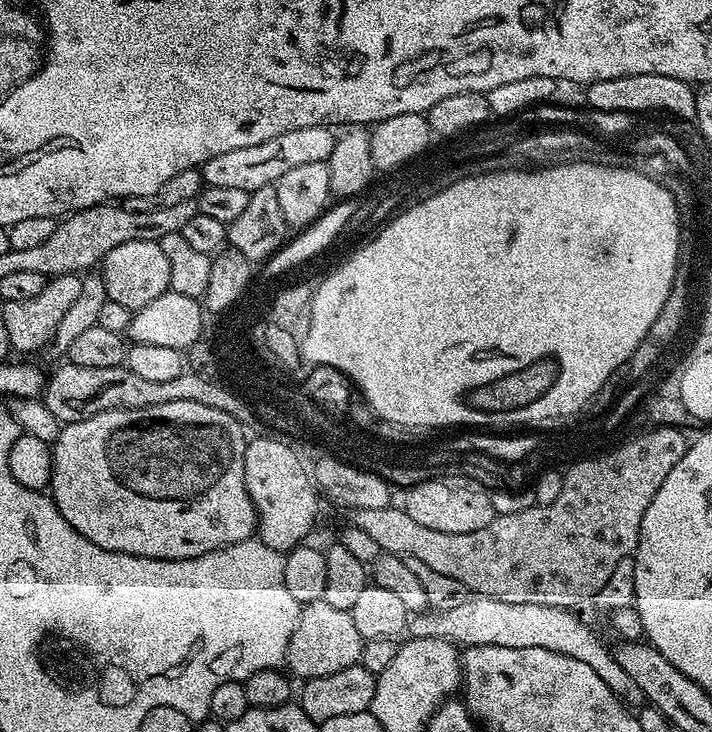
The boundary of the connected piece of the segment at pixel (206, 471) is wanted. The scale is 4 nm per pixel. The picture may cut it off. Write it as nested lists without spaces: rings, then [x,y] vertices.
[[[158,402],[145,408],[119,408],[106,410],[86,418],[82,422],[65,424],[61,427],[56,443],[52,445],[52,482],[50,495],[56,508],[94,546],[102,546],[102,550],[111,552],[131,552],[133,556],[145,556],[155,560],[185,560],[213,552],[215,548],[225,548],[243,540],[253,539],[257,531],[254,502],[250,502],[250,494],[246,490],[244,477],[244,436],[245,425],[222,410],[214,410],[214,406],[204,406],[202,402]]]

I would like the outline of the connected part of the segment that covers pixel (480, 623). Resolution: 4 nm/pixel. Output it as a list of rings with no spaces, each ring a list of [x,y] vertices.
[[[469,595],[462,606],[454,606],[450,610],[425,610],[413,613],[407,622],[405,635],[412,639],[438,637],[452,640],[452,619],[460,616],[461,645],[474,646],[510,646],[514,650],[527,648],[541,648],[554,650],[554,654],[566,654],[566,658],[578,658],[578,662],[586,662],[606,686],[629,709],[636,710],[639,704],[645,703],[644,691],[622,666],[618,666],[615,655],[602,641],[596,637],[596,632],[584,620],[576,617],[577,613],[570,608],[555,608],[554,606],[538,606],[537,604],[523,604],[522,602],[498,602],[498,598],[489,596]]]

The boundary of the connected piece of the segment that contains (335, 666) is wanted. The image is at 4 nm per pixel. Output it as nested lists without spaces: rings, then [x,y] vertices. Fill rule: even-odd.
[[[324,599],[315,600],[303,605],[298,614],[294,634],[290,634],[286,668],[293,677],[300,676],[301,681],[322,678],[322,674],[335,674],[337,670],[346,670],[346,666],[359,664],[363,645],[364,639],[354,627],[351,612],[338,610]]]

